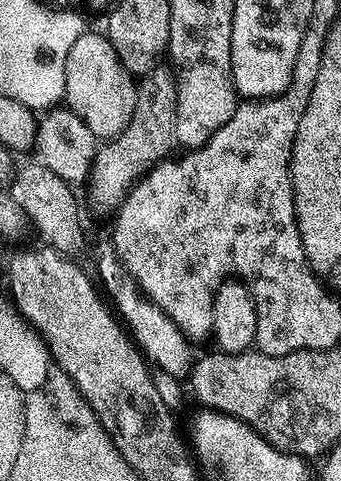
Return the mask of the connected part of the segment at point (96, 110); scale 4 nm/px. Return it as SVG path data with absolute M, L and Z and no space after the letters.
M87 30L75 40L74 47L67 54L64 101L68 109L76 112L99 140L117 137L130 123L137 99L136 83L134 75L119 60L118 53L104 33Z

